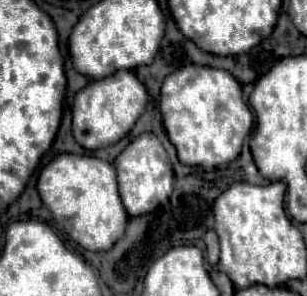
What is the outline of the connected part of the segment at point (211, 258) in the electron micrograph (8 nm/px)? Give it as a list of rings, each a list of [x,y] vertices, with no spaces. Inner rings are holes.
[[[209,229],[209,231],[205,233],[203,241],[205,241],[205,247],[207,247],[207,261],[209,261],[211,265],[215,265],[215,263],[219,261],[219,241],[217,241],[215,231]]]

